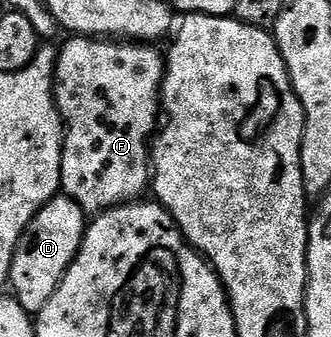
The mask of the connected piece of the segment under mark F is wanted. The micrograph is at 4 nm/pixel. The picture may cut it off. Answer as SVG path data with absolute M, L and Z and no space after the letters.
M70 36L67 39L58 50L58 63L54 68L54 99L66 125L60 164L61 193L76 200L87 216L97 216L114 206L123 206L125 202L139 201L151 185L150 145L160 122L164 58L154 51L153 45L133 40L103 40L93 36Z

